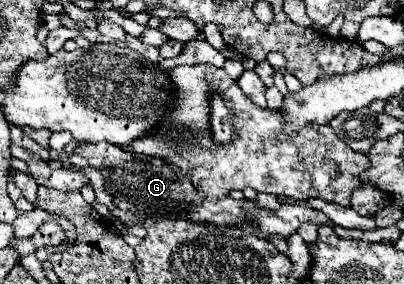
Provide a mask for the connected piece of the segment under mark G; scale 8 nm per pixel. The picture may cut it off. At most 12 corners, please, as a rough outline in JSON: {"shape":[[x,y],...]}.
{"shape":[[79,143],[127,215],[253,227],[291,237],[335,223],[311,207],[277,211],[209,199],[167,161]]}

